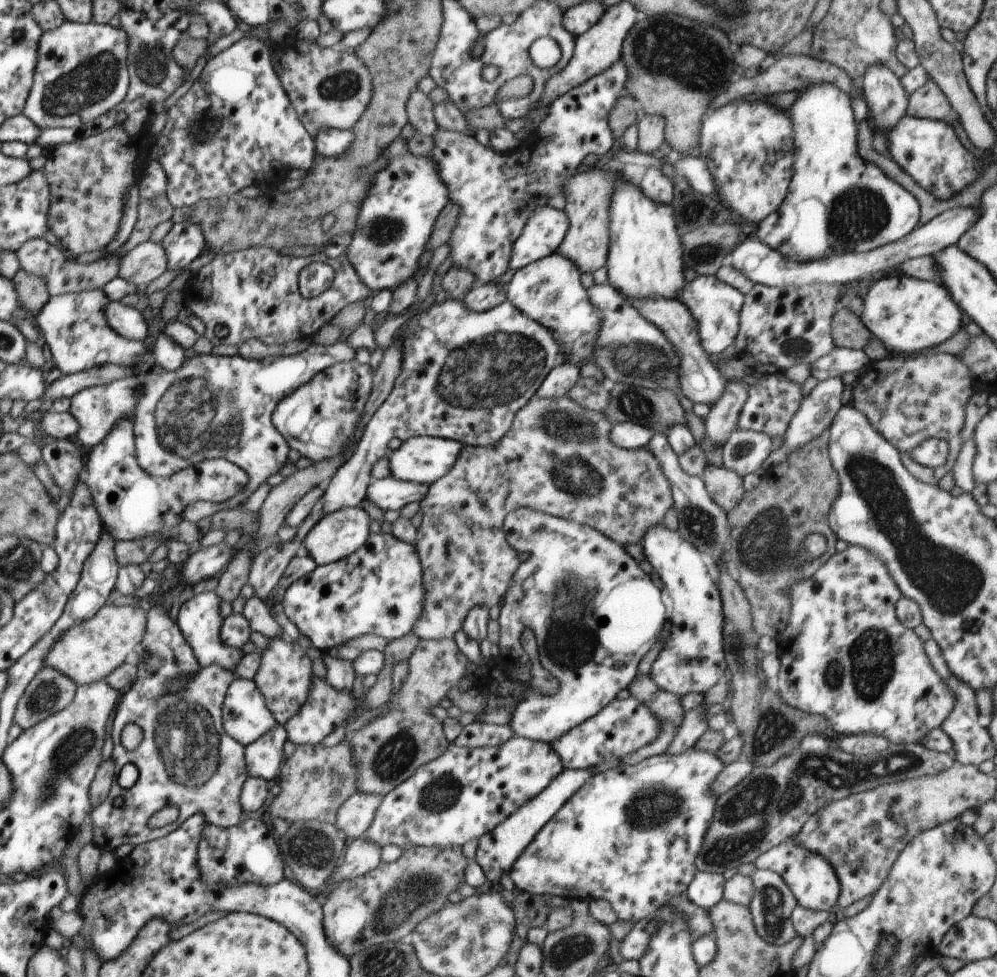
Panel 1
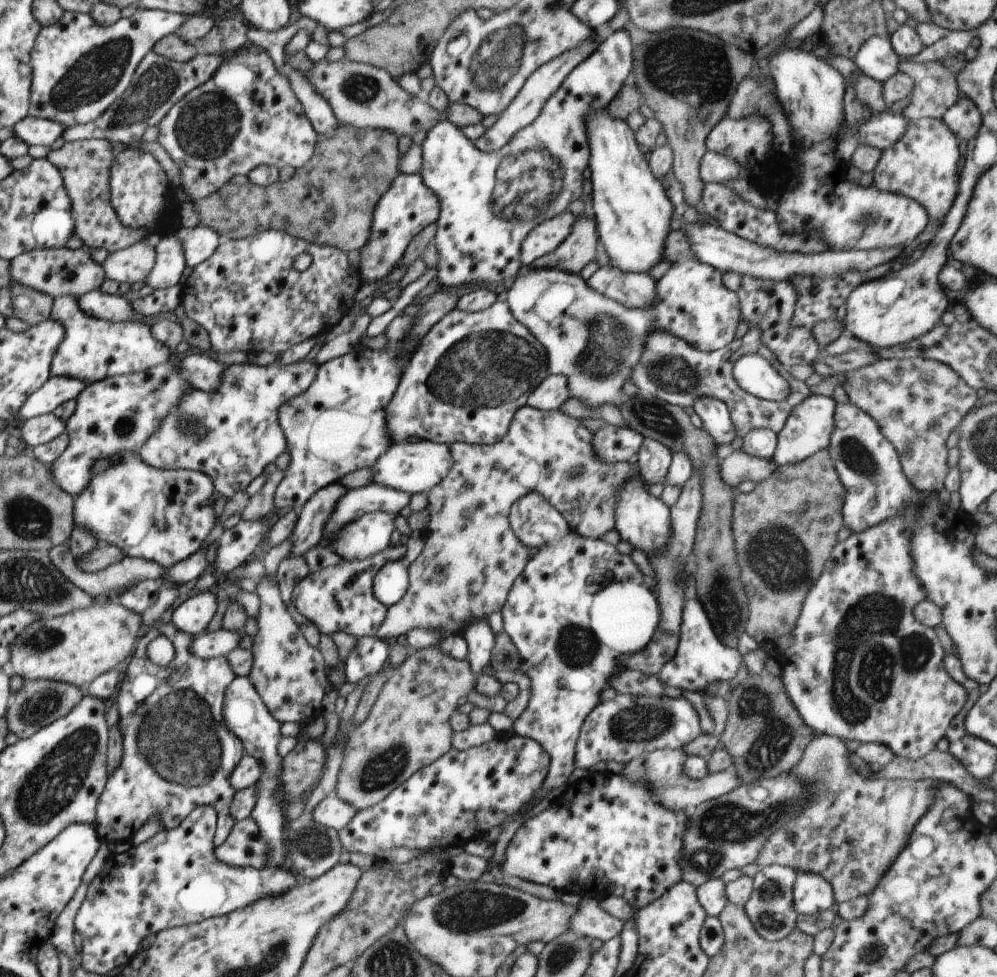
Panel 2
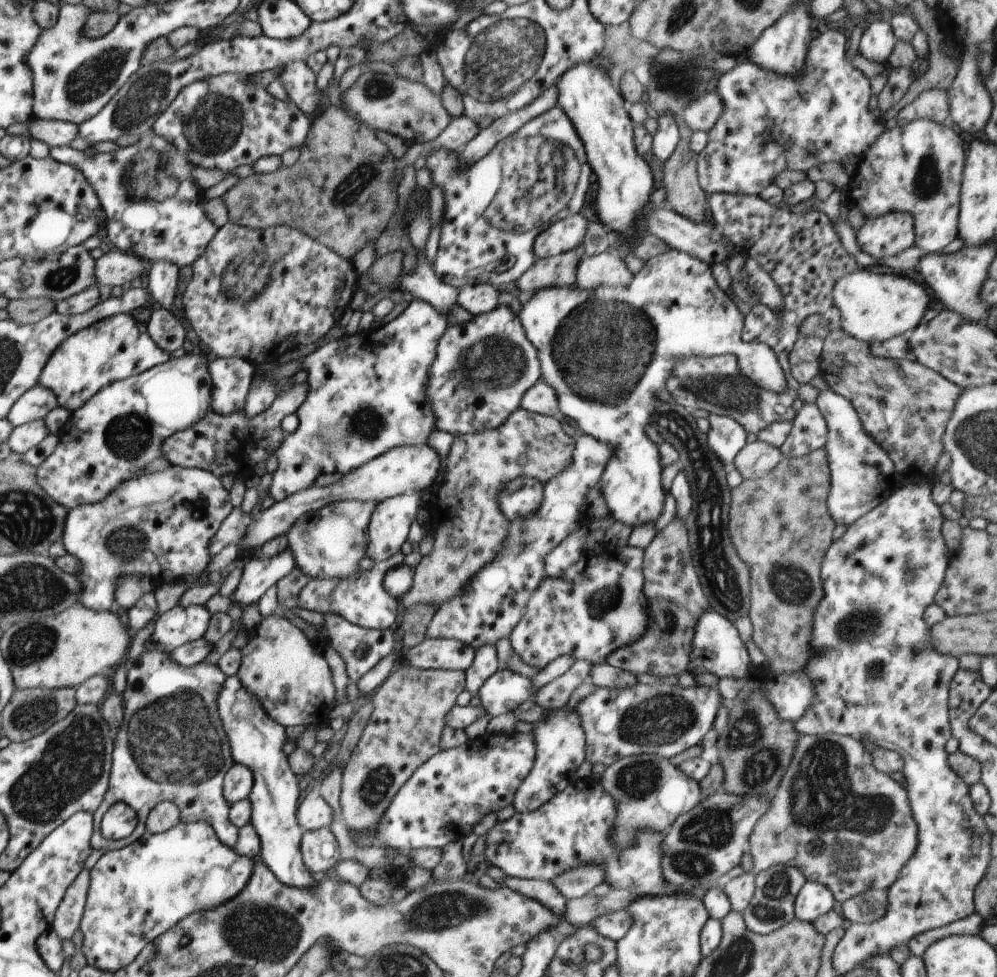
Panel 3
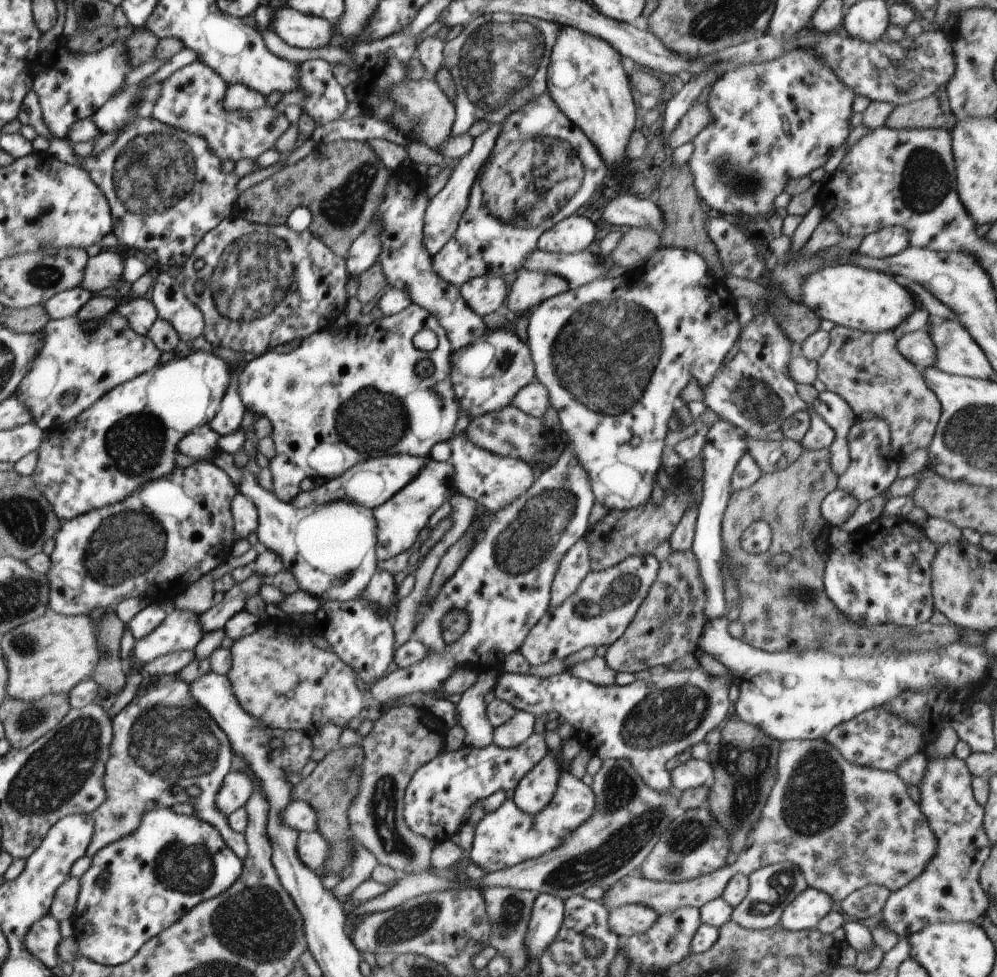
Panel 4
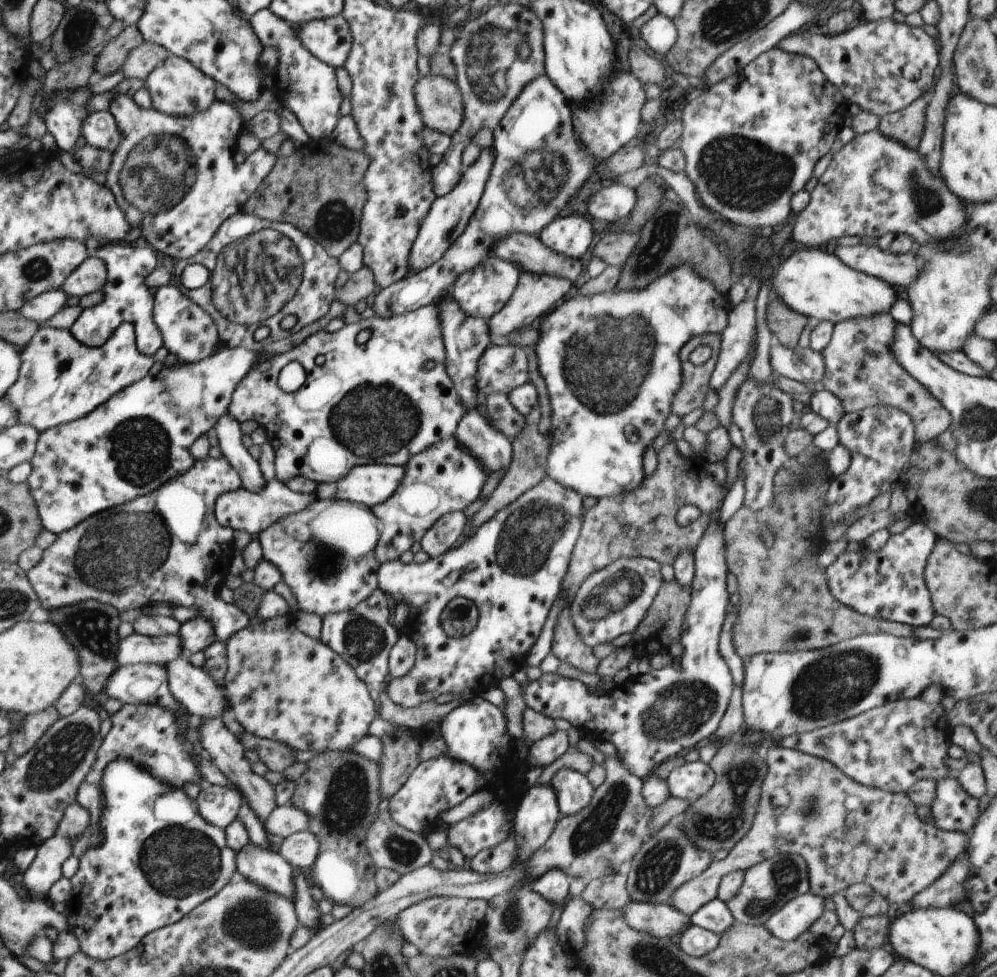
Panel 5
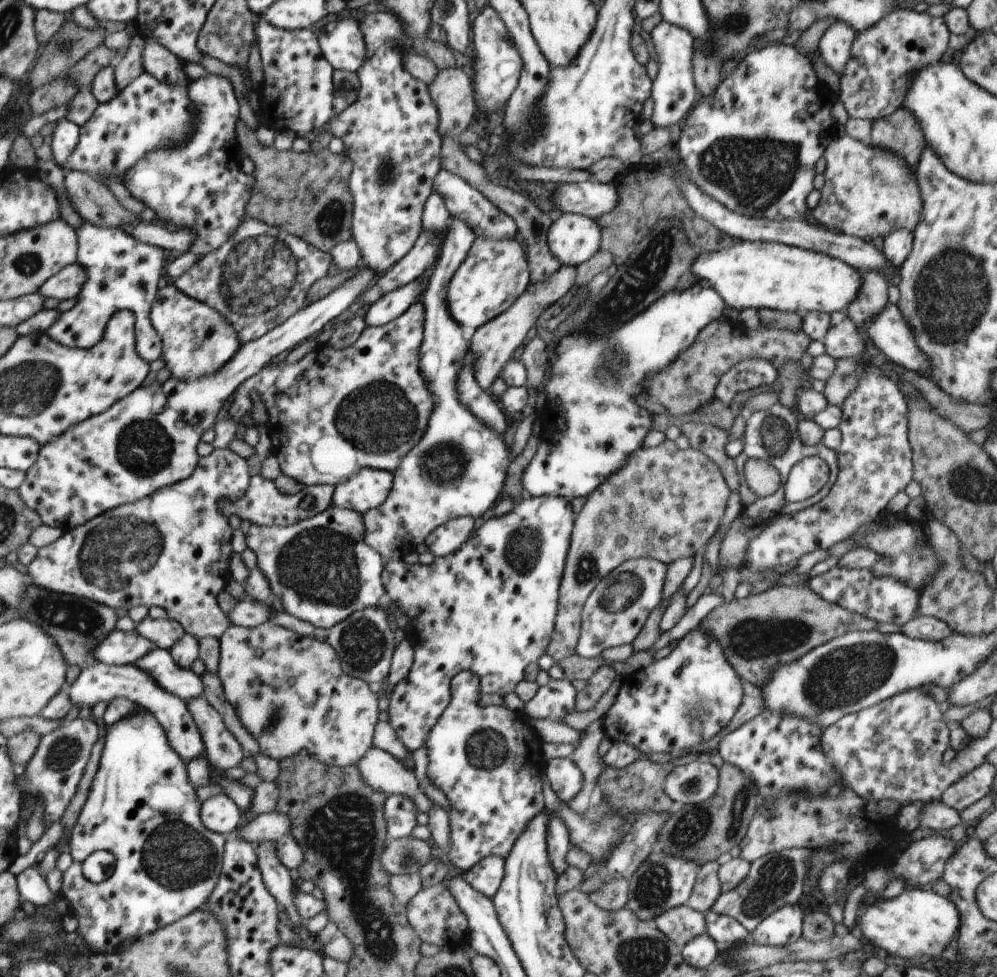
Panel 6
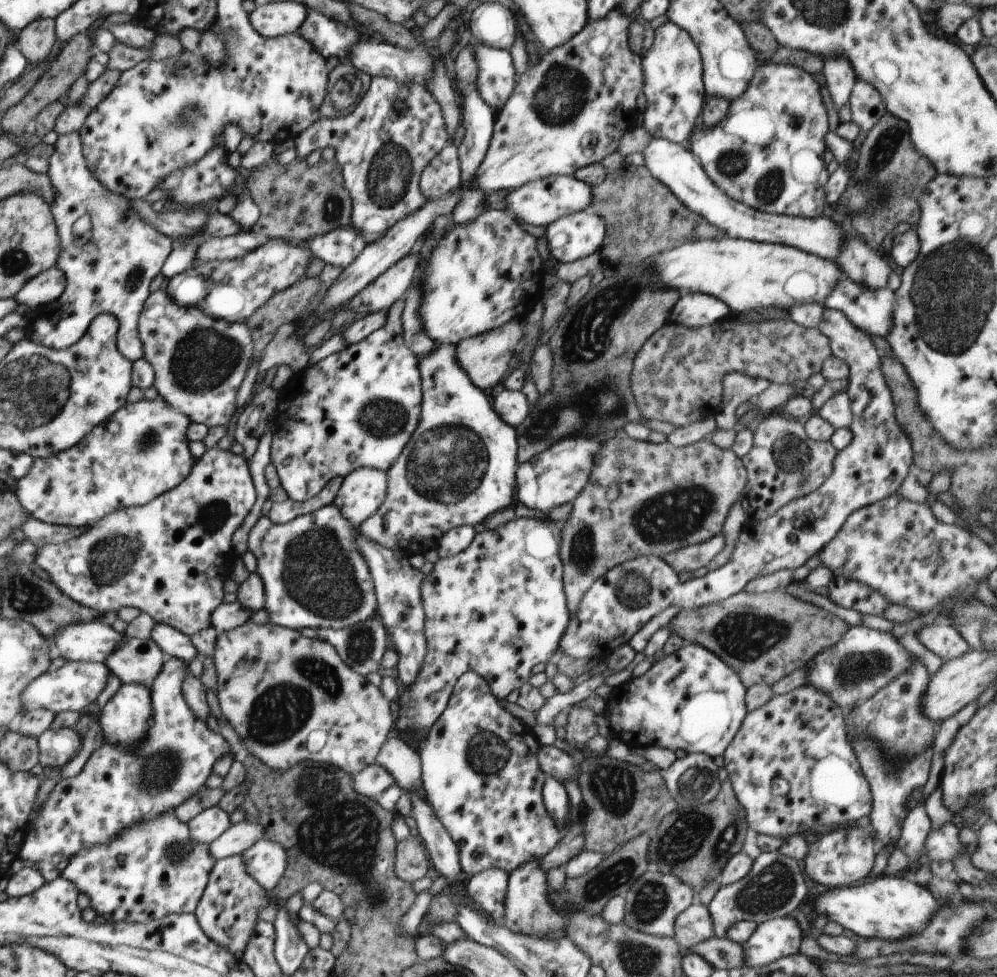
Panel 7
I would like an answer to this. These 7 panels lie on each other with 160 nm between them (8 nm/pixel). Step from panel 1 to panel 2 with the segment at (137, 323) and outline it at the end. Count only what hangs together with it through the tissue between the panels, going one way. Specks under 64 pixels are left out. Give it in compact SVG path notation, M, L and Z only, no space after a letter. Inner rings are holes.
M95 290L79 297L79 305L86 314L111 323L127 323L134 318L132 303L119 294L109 295Z

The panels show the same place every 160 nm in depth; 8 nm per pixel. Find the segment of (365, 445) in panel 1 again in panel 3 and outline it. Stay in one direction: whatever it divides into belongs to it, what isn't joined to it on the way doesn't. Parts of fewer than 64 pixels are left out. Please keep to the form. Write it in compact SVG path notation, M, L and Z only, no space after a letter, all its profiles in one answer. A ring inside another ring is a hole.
M498 305L489 313L474 316L463 324L454 323L445 328L438 339L435 357L429 368L429 383L425 395L435 416L436 430L460 435L496 430L506 419L521 408L524 393L541 379L541 364L537 348L527 339L519 318L509 307ZM290 549L270 558L250 558L244 565L240 583L231 596L235 600L236 608L258 602L266 590L290 574L296 566Z

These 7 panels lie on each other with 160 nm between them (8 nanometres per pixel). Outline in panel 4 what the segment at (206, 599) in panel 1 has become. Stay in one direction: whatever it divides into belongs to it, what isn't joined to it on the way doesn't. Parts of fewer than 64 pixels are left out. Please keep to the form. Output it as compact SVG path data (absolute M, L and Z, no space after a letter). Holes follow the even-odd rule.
M167 609L164 622L145 638L136 640L131 658L139 666L174 652L194 650L203 638L198 615Z

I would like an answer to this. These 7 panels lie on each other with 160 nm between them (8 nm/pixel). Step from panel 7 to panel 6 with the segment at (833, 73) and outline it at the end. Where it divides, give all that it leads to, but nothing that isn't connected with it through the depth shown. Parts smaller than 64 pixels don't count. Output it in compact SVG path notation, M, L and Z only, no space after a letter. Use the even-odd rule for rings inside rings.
M833 22L819 40L819 56L838 76L842 76L857 34L846 22Z

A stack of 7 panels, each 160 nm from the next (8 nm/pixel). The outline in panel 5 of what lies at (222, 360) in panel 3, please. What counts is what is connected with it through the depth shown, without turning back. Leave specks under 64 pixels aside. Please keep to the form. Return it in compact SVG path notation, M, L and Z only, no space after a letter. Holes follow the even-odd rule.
M227 412L218 418L213 428L222 457L238 471L242 481L241 486L254 494L262 492L267 485L267 480L263 477L259 462L252 458L242 443L240 423ZM320 499L312 501L300 512L286 515L259 532L259 542L263 550L263 558L274 563L274 566L280 570L282 581L292 589L299 610L314 612L324 617L328 613L352 610L379 587L377 572L381 563L375 557L375 545L379 533L378 517L366 505Z

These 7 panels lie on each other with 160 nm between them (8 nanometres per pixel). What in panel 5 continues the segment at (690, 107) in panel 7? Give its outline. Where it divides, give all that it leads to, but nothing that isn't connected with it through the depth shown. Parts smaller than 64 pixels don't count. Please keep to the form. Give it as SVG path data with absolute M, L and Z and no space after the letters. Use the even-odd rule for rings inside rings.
M662 13L642 25L639 30L641 38L656 54L666 54L677 41L674 23Z

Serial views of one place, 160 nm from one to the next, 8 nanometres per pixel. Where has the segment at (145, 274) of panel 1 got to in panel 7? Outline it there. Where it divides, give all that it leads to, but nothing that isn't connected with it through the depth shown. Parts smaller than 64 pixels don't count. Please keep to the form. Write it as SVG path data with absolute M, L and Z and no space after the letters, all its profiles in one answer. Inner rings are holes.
M60 268L46 270L22 286L21 293L14 298L16 304L26 305L30 311L53 304L66 290L66 276Z

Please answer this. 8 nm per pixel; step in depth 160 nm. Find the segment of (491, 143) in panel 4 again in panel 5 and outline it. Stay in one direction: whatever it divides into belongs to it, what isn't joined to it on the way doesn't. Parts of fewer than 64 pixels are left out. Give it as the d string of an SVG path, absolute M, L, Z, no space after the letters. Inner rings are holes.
M493 146L484 147L478 158L463 171L459 183L450 192L436 197L426 218L421 222L416 240L412 245L409 258L410 272L428 268L450 248L451 244L465 231L466 225L480 202L494 160Z

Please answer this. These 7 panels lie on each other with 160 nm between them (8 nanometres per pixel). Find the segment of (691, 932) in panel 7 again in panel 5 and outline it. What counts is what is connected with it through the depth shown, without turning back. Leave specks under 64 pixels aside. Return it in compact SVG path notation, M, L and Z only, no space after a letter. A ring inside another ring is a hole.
M630 900L622 909L626 924L634 930L665 939L686 930L691 924L689 916L669 903L638 902Z

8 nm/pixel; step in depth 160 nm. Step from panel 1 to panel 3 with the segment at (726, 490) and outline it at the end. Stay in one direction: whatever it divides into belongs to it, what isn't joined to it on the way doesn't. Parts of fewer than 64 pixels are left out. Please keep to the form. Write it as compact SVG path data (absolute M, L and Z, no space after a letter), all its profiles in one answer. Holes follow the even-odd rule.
M757 440L743 446L734 457L732 467L738 469L744 479L761 479L783 458L784 454L779 448Z

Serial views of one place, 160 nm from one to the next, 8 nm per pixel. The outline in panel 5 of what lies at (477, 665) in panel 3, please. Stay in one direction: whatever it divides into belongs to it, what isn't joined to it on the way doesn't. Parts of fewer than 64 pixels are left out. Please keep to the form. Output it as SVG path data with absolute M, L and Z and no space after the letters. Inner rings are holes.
M478 693L444 717L440 725L440 734L447 746L446 755L477 768L481 775L487 778L479 791L489 790L494 794L494 800L488 808L451 825L447 830L449 846L457 848L471 860L481 850L496 846L507 837L516 806L524 797L526 790L518 778L518 770L523 768L525 761L516 763L513 759L516 740L507 734L501 708L486 701Z

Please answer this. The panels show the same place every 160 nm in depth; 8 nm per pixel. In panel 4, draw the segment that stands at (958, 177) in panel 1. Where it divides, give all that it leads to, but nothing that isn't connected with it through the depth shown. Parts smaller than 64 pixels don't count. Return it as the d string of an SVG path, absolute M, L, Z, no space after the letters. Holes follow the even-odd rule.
M794 50L794 52L788 52L788 54L784 54L775 60L747 63L745 66L734 68L731 72L725 72L722 78L719 78L718 82L710 88L706 102L706 106L710 110L710 124L704 126L704 130L694 138L692 142L694 153L688 162L690 176L692 176L700 201L712 214L729 214L736 216L736 219L741 217L745 219L749 216L749 220L756 220L756 218L766 218L772 215L776 212L774 200L784 193L790 180L809 176L812 171L825 166L826 162L830 160L830 156L834 154L834 150L845 143L851 131L849 120L853 113L852 103L855 97L852 88L848 90L848 86L844 82L840 82L838 76L830 70L828 62L822 60L820 56L816 56L814 50Z

